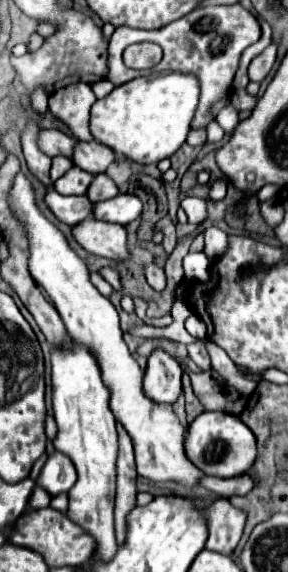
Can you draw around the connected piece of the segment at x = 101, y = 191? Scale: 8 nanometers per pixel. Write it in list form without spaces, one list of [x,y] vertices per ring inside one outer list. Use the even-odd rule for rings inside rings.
[[[97,174],[95,180],[93,180],[91,186],[89,186],[89,192],[87,192],[87,196],[89,196],[91,202],[111,200],[111,198],[115,198],[117,194],[119,194],[119,190],[117,190],[115,182],[113,182],[107,174]]]

